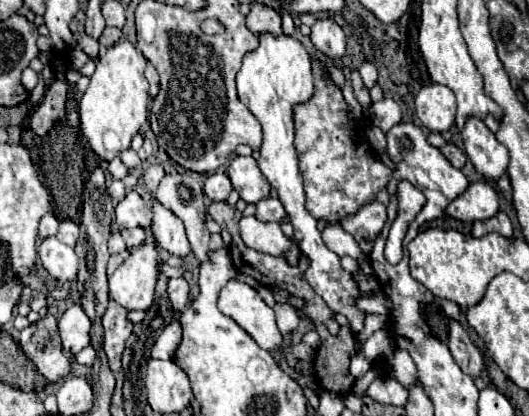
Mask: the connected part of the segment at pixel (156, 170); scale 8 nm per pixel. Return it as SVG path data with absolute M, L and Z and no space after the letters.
M151 165L151 167L145 171L143 179L145 179L145 185L147 185L147 189L149 189L151 193L157 191L157 185L159 185L159 181L161 181L163 175L165 175L165 171L163 171L161 165Z

